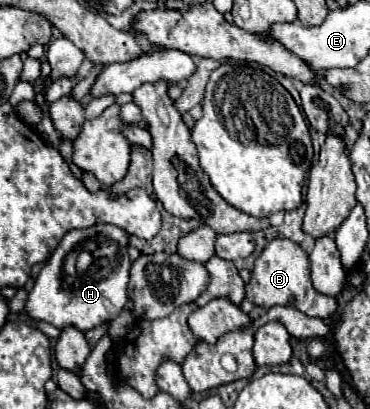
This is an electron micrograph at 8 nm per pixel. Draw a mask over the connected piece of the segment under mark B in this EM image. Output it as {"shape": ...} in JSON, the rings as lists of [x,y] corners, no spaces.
{"shape":[[[273,239],[259,259],[255,259],[255,267],[251,273],[251,281],[247,283],[247,299],[263,309],[269,309],[273,305],[291,305],[299,311],[303,311],[309,317],[329,319],[337,311],[337,301],[329,295],[317,293],[311,285],[309,277],[309,257],[301,249],[299,243],[291,239]]]}

